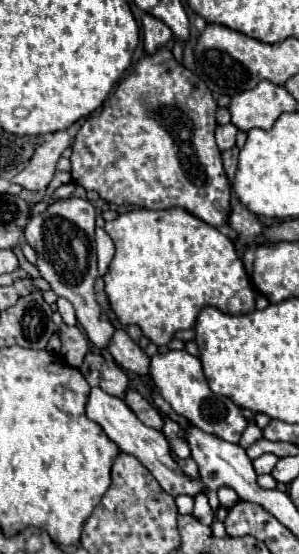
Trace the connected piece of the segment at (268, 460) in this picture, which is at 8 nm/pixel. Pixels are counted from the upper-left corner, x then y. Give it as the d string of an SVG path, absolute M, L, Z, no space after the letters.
M265 453L265 455L257 457L257 459L253 461L253 467L255 467L257 475L271 473L271 471L273 471L273 467L275 467L275 463L277 463L277 459L279 459L279 457L275 457L275 455L271 455L271 453Z

